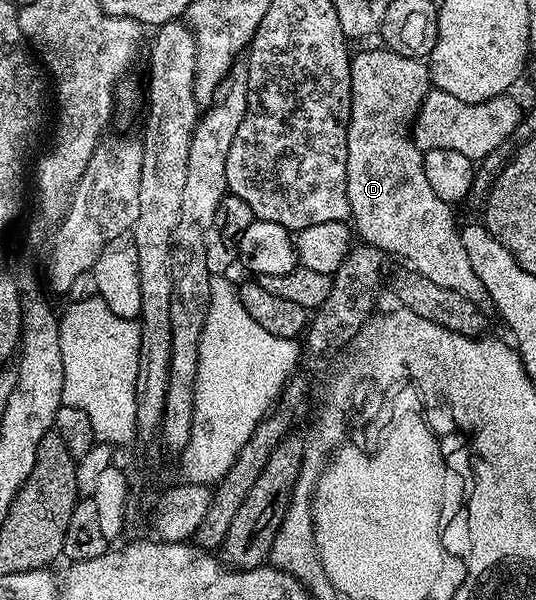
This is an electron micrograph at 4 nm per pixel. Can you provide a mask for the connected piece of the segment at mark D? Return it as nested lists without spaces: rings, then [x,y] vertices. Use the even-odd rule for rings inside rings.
[[[380,49],[380,51],[363,51],[360,55],[356,54],[351,61],[351,120],[347,122],[347,196],[349,197],[349,209],[351,210],[349,219],[353,224],[354,230],[357,232],[364,244],[378,248],[379,251],[390,255],[400,255],[403,259],[408,259],[412,263],[414,274],[424,275],[429,281],[433,281],[433,285],[441,285],[441,289],[453,289],[457,293],[461,293],[461,297],[469,297],[469,301],[473,301],[473,305],[477,305],[480,309],[491,307],[491,298],[485,289],[485,285],[481,285],[481,277],[477,277],[477,273],[473,273],[473,265],[469,262],[469,253],[465,253],[465,245],[461,241],[460,226],[455,225],[455,215],[452,204],[441,201],[441,197],[437,197],[437,193],[433,193],[433,188],[429,186],[429,181],[425,178],[425,165],[423,164],[423,152],[415,146],[415,140],[409,134],[408,125],[414,124],[415,114],[419,112],[420,105],[425,101],[427,94],[433,89],[431,81],[431,73],[428,64],[421,59],[413,57],[405,57],[396,51]]]

